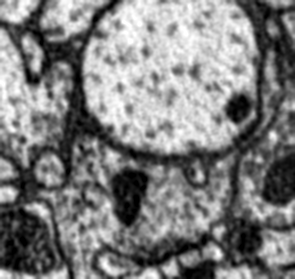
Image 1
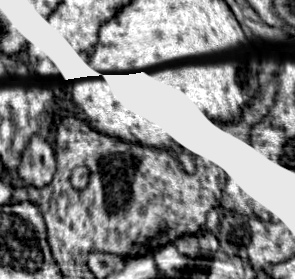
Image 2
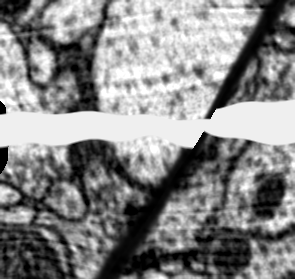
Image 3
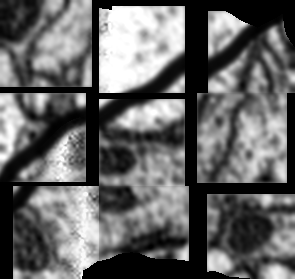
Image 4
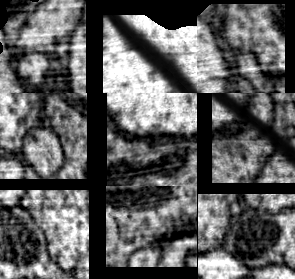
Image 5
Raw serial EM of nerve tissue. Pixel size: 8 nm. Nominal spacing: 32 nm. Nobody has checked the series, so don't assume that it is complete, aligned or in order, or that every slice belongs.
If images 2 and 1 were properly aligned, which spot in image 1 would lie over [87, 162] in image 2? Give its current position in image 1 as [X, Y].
[98, 179]

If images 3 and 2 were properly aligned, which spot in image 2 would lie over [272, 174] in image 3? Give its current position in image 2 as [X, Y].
[294, 136]

